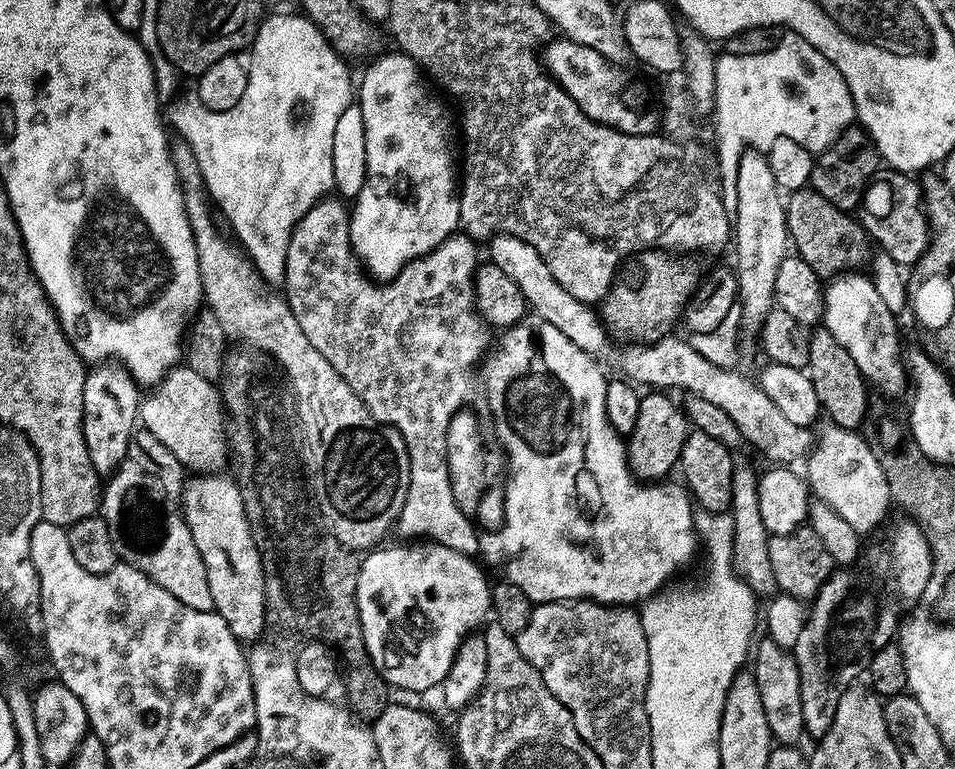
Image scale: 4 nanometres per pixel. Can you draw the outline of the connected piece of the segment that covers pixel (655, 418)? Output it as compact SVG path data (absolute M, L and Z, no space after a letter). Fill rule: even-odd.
M648 390L641 395L638 423L626 438L628 468L641 482L660 482L680 462L682 446L690 431L690 421L681 405L671 400L664 390Z

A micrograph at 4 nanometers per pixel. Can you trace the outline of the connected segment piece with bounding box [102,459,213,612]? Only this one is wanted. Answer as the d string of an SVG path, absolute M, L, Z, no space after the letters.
M124 460L120 467L107 477L103 485L102 515L106 526L110 526L110 538L114 538L114 550L118 550L123 563L134 566L137 572L146 574L154 582L158 582L158 586L174 594L178 602L199 612L213 611L212 595L208 585L206 566L202 562L202 554L194 544L194 538L184 520L183 511L178 507L177 501L164 491L162 482L157 477L142 470L141 466L136 466L134 461Z

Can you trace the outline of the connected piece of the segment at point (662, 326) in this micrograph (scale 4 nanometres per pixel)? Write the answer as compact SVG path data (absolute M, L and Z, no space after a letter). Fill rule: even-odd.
M668 250L637 252L623 265L618 279L602 301L602 320L613 337L625 336L625 341L628 342L655 342L675 329L672 327L683 317L684 309L693 299L702 276L701 273L696 273L694 265L687 264L684 260L675 260L672 256L675 255Z

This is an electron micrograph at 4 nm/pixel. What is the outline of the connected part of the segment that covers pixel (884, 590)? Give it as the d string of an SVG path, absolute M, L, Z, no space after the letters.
M901 518L892 528L892 537L885 542L881 548L876 548L872 552L872 556L876 560L872 560L868 564L868 572L852 572L851 567L844 566L839 570L833 571L832 576L824 583L816 592L814 599L811 601L810 607L807 609L804 625L802 626L802 634L798 638L798 642L790 649L793 656L798 662L798 674L802 682L802 722L804 723L804 731L809 737L819 738L825 736L826 733L834 726L834 714L838 714L838 702L842 702L842 694L846 694L846 690L851 688L853 684L861 679L862 673L872 662L872 656L878 650L882 650L882 646L893 643L894 637L897 635L898 629L902 623L902 617L905 615L904 604L900 601L900 592L905 592L910 599L916 600L928 588L928 579L934 573L934 565L932 561L931 547L928 544L928 536L924 529L911 518Z

